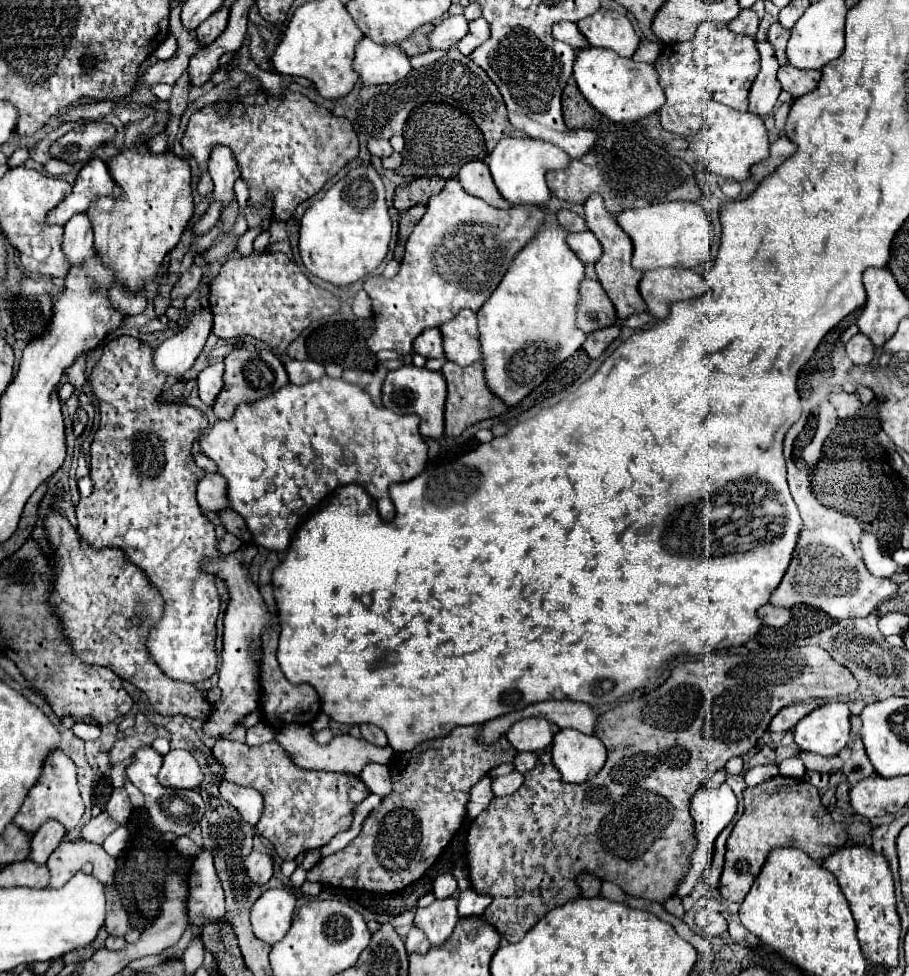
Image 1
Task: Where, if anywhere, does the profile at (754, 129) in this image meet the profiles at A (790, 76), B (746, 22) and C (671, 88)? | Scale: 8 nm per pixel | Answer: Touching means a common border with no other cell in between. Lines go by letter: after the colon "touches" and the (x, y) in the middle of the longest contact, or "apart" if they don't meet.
A: apart
B: apart
C: touches (720, 103)

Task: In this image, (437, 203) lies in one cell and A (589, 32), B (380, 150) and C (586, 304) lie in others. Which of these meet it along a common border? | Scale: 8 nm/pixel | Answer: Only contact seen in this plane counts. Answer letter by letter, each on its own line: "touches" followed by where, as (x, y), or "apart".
A: apart
B: apart
C: apart

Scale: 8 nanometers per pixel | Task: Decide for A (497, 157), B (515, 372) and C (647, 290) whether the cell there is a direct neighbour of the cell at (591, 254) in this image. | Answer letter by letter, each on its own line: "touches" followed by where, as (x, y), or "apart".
A: apart
B: touches (572, 249)
C: apart

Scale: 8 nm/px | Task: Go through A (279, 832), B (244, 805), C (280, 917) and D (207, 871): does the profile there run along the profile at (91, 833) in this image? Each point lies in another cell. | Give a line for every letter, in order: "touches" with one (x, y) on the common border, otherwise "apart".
A: apart
B: apart
C: apart
D: apart

